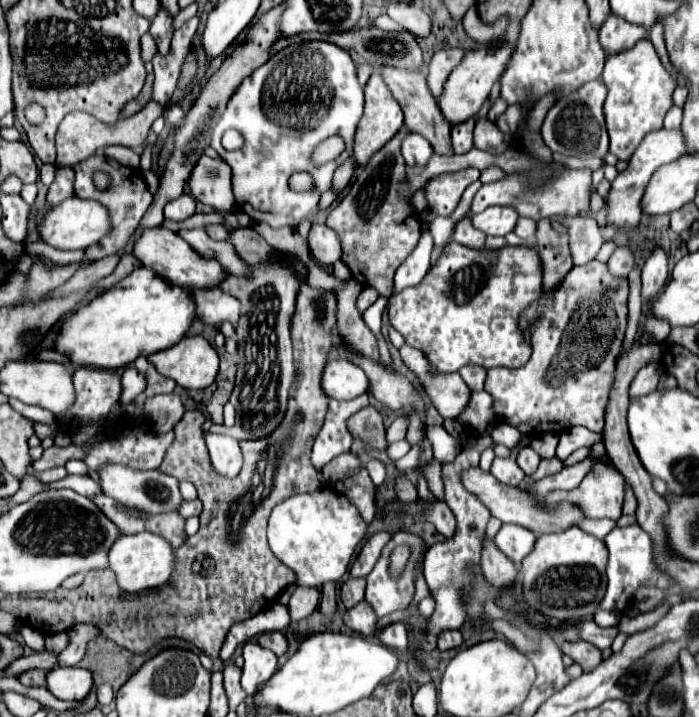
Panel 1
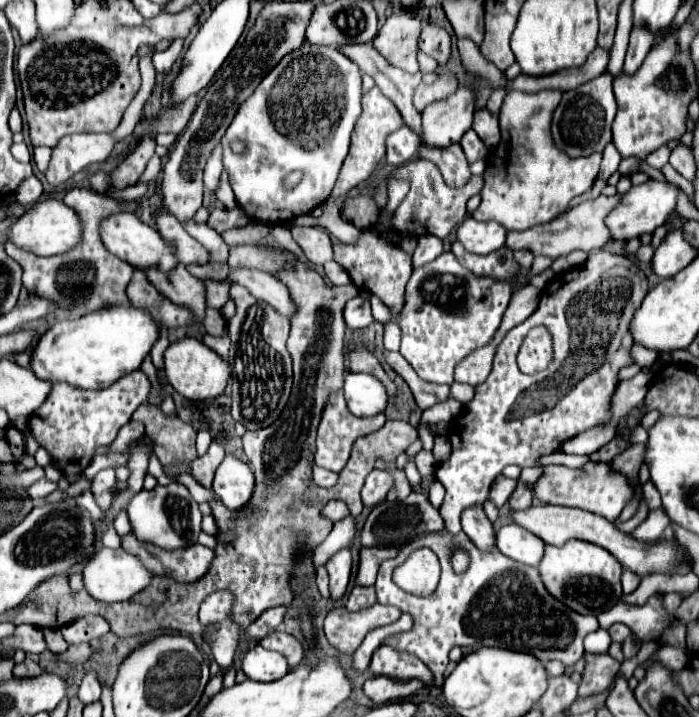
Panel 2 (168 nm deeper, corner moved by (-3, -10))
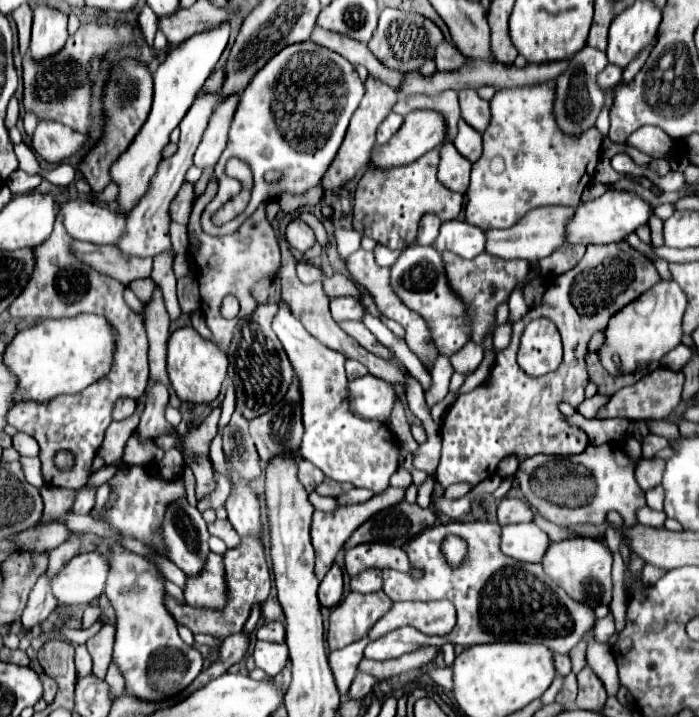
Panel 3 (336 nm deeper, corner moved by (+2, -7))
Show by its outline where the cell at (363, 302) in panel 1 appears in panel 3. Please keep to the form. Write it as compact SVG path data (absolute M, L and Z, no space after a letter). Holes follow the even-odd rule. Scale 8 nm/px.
M352 296L330 298L330 312L332 312L332 318L334 318L336 322L344 322L344 320L362 320L362 316L364 316L362 302L354 300Z

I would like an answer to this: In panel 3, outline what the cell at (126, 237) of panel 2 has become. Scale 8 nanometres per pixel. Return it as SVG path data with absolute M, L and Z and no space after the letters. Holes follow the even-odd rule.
M68 200L68 202L60 204L58 212L62 214L62 222L64 222L66 232L76 240L84 240L84 242L92 242L92 244L116 244L124 232L126 216L112 212L106 206L96 206L86 200Z

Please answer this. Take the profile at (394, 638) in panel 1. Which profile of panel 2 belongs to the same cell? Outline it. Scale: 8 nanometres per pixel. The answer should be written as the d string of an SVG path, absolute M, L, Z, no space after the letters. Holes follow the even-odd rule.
M381 645L373 653L369 669L375 675L387 675L399 681L401 679L409 681L413 677L423 677L425 685L431 685L433 681L431 671L415 655L409 655L407 651L397 651L395 647L389 647L389 645Z

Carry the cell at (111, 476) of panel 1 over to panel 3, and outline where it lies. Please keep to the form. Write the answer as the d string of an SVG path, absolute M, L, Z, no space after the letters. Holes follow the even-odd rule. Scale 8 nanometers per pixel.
M178 500L168 506L164 522L162 522L162 540L166 546L168 558L186 576L196 576L196 572L200 572L204 568L204 560L208 560L208 554L210 554L210 546L208 546L210 532L208 532L204 518L202 518L202 512L194 504L190 504L188 500Z

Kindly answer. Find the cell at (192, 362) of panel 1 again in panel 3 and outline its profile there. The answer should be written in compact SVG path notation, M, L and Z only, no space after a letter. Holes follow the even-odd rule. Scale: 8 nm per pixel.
M192 326L178 328L168 342L168 378L172 388L176 390L178 398L184 402L212 402L222 388L222 382L226 378L228 360L226 354L220 352L220 348L212 342L202 338Z

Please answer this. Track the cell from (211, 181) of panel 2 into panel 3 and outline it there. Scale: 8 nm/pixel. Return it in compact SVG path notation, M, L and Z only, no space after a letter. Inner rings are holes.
M228 96L228 100L222 100L214 114L210 116L210 122L208 122L208 128L202 136L202 142L198 144L198 150L194 154L194 164L200 166L200 168L206 168L206 166L216 166L224 146L226 146L226 140L228 140L228 128L232 124L232 116L236 112L236 106L238 106L238 96Z

